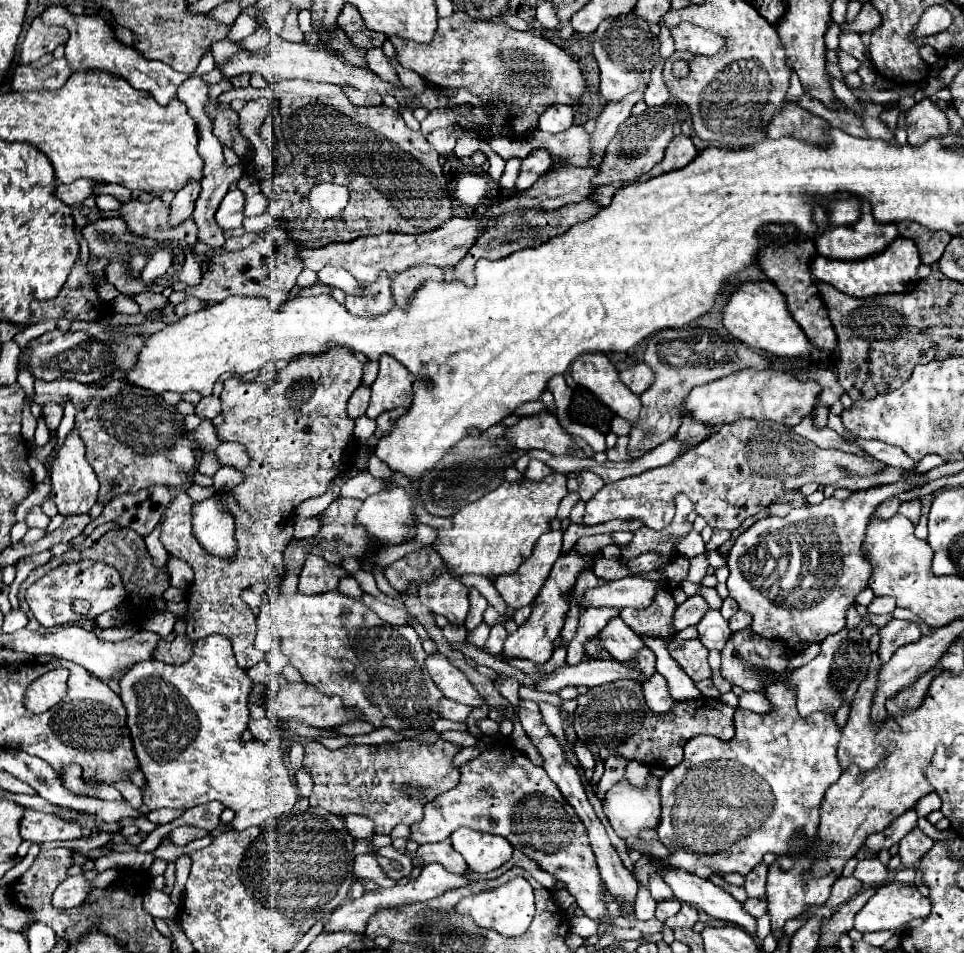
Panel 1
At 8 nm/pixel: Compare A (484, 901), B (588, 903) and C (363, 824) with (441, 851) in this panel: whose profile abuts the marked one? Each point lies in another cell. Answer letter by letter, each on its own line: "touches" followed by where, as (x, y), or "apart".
A: apart
B: touches (434, 843)
C: apart

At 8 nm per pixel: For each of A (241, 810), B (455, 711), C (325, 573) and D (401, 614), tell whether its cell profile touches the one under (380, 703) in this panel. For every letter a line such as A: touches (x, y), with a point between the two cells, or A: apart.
A: apart
B: touches (440, 707)
C: touches (315, 594)
D: touches (378, 615)

